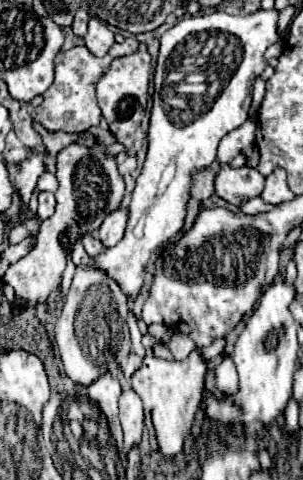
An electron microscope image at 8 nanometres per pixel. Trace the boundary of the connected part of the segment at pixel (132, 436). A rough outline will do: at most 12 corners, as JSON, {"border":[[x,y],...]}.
{"border":[[131,388],[121,394],[125,452],[141,442],[143,404]]}

